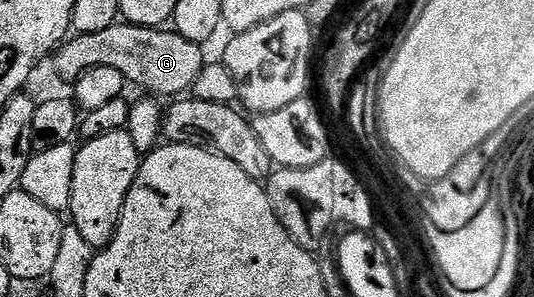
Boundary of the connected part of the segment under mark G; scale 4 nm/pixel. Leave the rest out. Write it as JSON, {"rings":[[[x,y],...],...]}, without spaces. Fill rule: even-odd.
{"rings":[[[117,22],[103,32],[80,34],[55,51],[54,62],[64,81],[75,83],[80,75],[96,67],[116,68],[127,83],[138,85],[154,94],[172,98],[189,91],[206,65],[203,47],[164,28]]]}

